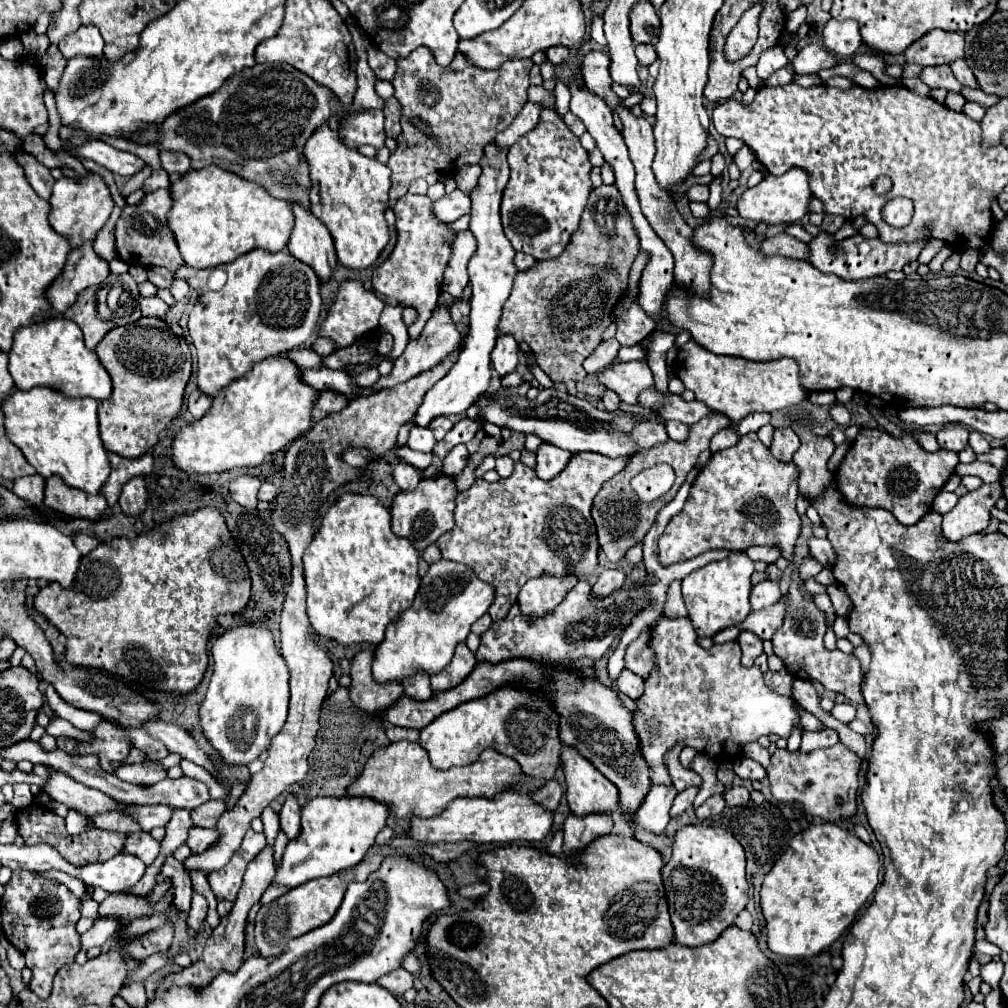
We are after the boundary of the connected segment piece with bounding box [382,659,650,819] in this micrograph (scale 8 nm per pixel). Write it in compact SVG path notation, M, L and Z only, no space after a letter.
M530 659L520 661L504 661L500 665L492 663L478 663L476 669L452 691L434 693L430 701L412 701L408 697L402 697L396 701L388 711L384 711L382 719L390 721L398 727L410 727L410 729L422 729L430 725L436 717L442 713L480 697L486 697L488 693L502 689L506 685L512 685L520 691L540 695L552 703L560 717L558 733L560 741L578 753L586 757L604 777L608 777L620 791L620 807L624 809L624 815L632 819L632 813L642 803L644 795L650 789L650 775L648 765L640 755L638 739L632 729L632 711L624 709L620 703L616 691L612 687L602 685L594 677L586 677L576 669L568 667L548 667Z

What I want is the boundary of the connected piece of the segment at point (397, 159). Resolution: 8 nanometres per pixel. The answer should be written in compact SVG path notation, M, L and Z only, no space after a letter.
M428 47L400 57L392 85L396 89L394 97L402 105L402 135L398 137L398 149L388 161L392 169L390 207L408 193L412 179L426 177L436 169L456 171L462 165L480 163L484 147L516 119L528 101L526 89L532 65L532 59L520 59L488 71L472 65L458 53L448 67L442 67L436 65L436 57L432 57Z

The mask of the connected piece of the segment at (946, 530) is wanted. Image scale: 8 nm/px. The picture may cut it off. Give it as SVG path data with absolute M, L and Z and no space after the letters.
M1000 483L982 485L958 499L958 505L942 515L942 535L948 541L960 541L968 535L982 533L990 521L990 509L1002 497Z

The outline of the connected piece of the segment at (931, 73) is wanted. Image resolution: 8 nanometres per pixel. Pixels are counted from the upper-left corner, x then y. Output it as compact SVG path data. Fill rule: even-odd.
M924 67L922 73L918 75L928 87L936 89L936 87L944 87L948 91L956 91L960 93L964 87L960 85L960 81L956 81L954 73L950 71L950 67Z

